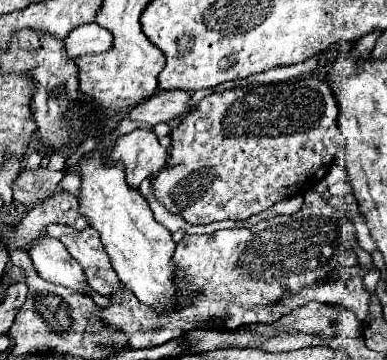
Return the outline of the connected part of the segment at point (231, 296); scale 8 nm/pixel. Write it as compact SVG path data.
M304 193L304 207L294 213L294 215L276 215L272 219L260 221L254 227L234 227L234 229L222 229L212 235L186 235L178 245L174 253L174 263L178 265L178 271L186 273L184 279L188 281L190 287L196 287L200 293L198 297L184 309L178 311L168 311L166 315L154 313L148 305L142 305L130 289L120 287L112 297L110 305L102 309L102 321L108 323L110 327L116 327L124 331L126 335L138 333L138 331L162 331L168 329L168 325L178 329L178 323L182 323L182 333L196 323L214 323L216 319L230 329L248 325L248 323L272 323L278 321L282 315L290 313L294 307L300 307L308 301L320 301L320 303L330 303L344 307L352 311L360 323L366 321L370 315L370 291L364 287L362 279L352 279L352 281L326 281L330 273L346 259L346 265L354 267L358 265L356 253L352 249L340 249L340 245L356 243L356 229L354 223L346 217L346 211L334 209L328 201L320 197L320 193Z

